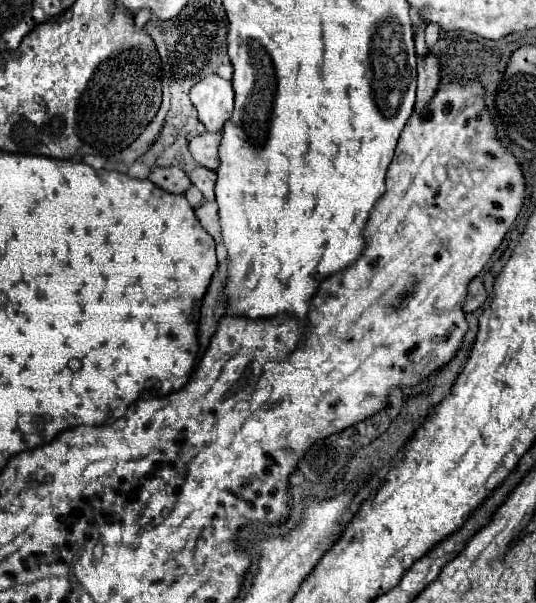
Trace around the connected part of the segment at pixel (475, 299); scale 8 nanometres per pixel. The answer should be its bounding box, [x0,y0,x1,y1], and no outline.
[464,279,486,313]

